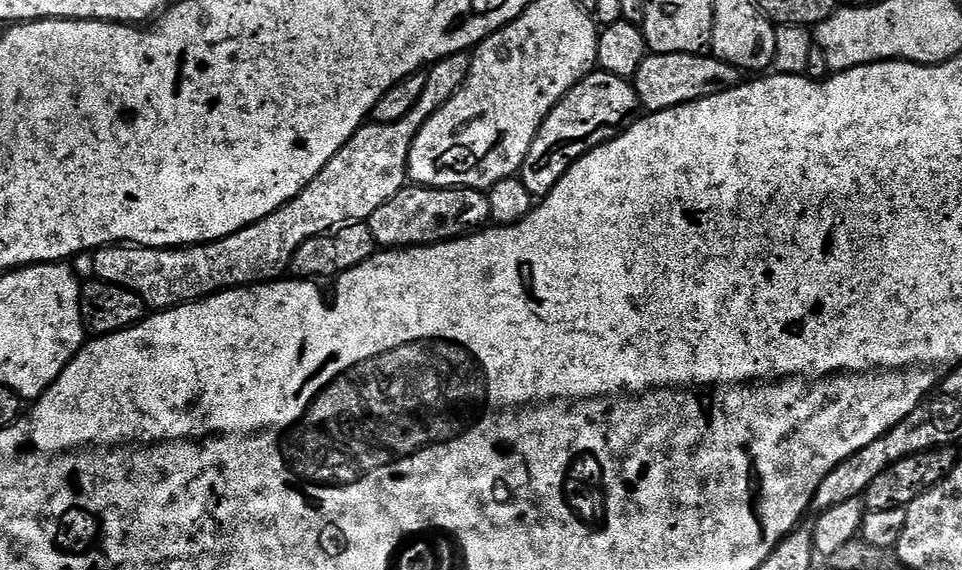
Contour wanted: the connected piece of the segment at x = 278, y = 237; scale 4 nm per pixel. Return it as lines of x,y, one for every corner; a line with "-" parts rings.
468,52
450,54
431,65
426,72
426,90
422,90
422,98
414,102
414,110
406,114
406,118
398,118
398,122
389,124
365,123
363,128
352,135
350,142
322,166
322,170
311,180
300,193
290,202
286,202
274,214
238,230
221,240
209,244
194,244
182,248
142,248
130,244
107,244
105,248
98,248
92,252
94,258
95,279
105,280
111,284
122,286
138,298
149,309
163,310
174,308
177,304
188,304
192,300
200,300
204,296
213,296
216,292
223,292
225,288
235,288
246,284
263,284
283,277
289,271
292,256
310,238
322,234
326,230
336,228
340,224
349,222
366,222
382,202
394,198
409,183
408,159
410,146
422,130
422,126
442,105
450,102
454,94
464,84
470,74
472,57

